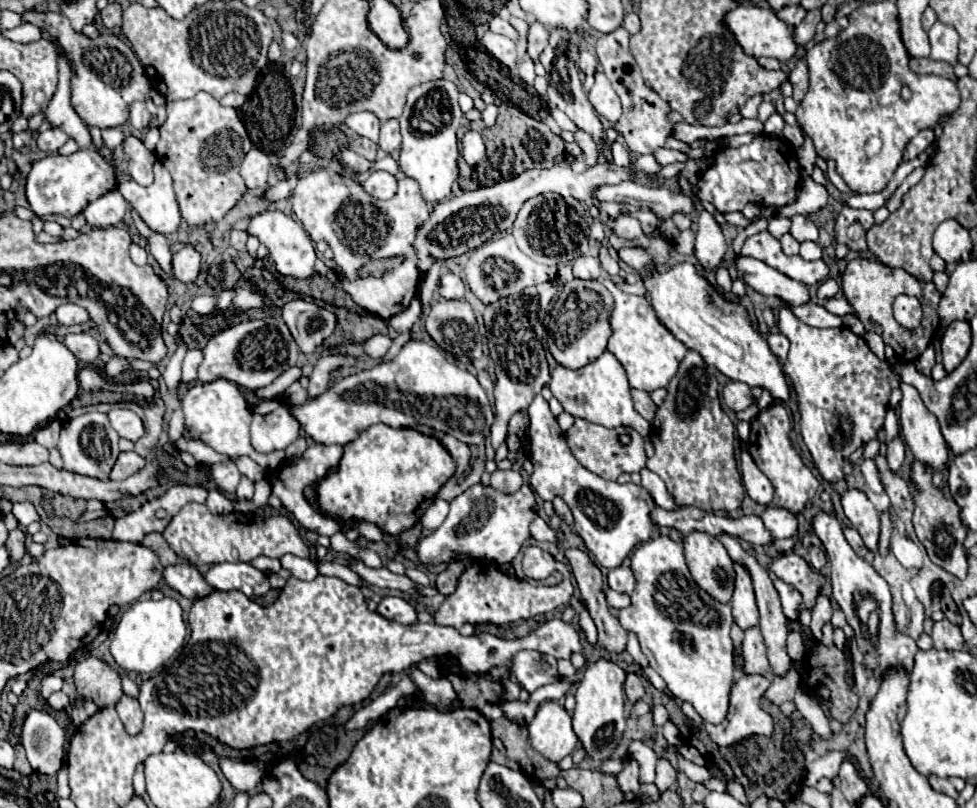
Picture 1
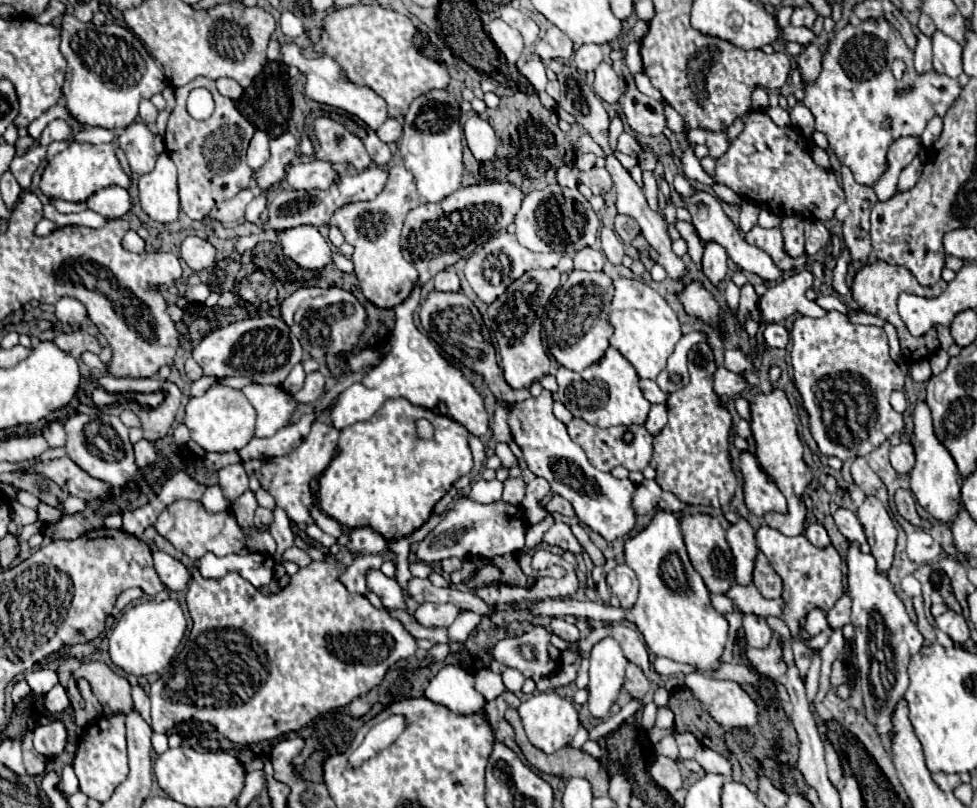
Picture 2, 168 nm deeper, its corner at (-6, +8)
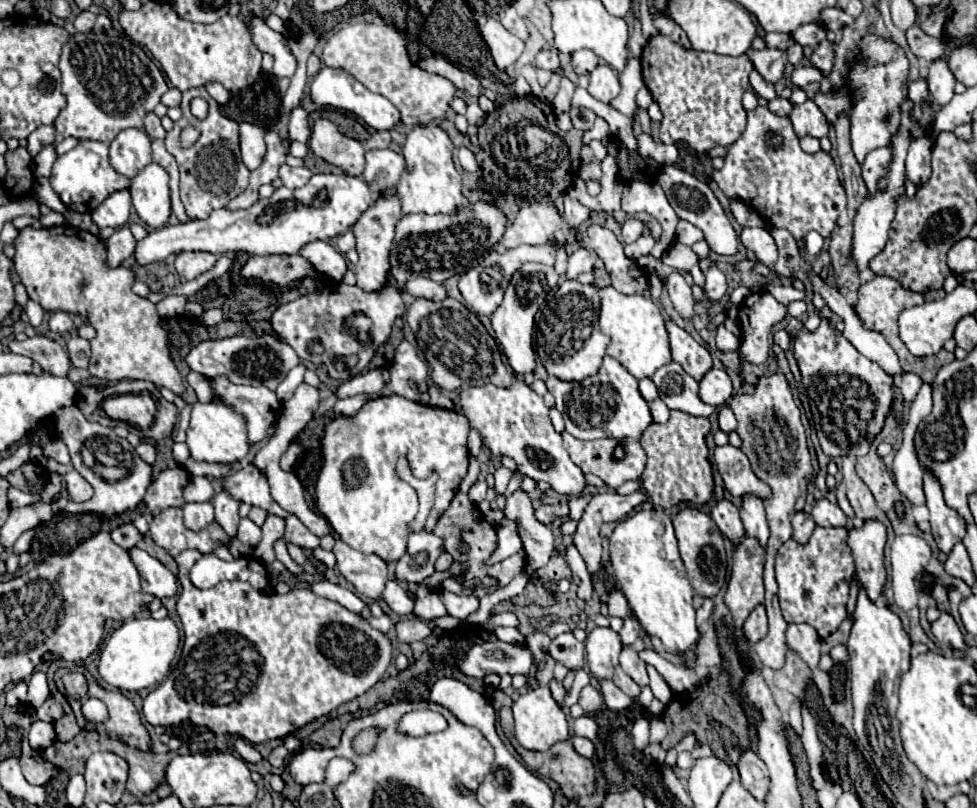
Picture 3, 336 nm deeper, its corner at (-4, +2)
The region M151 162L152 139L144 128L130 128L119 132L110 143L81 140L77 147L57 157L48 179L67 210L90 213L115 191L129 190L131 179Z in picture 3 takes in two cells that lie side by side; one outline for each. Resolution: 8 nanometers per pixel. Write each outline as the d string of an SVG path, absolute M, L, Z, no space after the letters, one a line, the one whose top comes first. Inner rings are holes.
M144 128L124 129L108 144L113 169L129 180L137 177L152 162L152 139Z
M81 140L81 143L59 155L51 169L51 187L65 203L67 210L78 213L93 212L104 199L115 191L129 190L131 180L117 173L109 160L109 144L94 140Z

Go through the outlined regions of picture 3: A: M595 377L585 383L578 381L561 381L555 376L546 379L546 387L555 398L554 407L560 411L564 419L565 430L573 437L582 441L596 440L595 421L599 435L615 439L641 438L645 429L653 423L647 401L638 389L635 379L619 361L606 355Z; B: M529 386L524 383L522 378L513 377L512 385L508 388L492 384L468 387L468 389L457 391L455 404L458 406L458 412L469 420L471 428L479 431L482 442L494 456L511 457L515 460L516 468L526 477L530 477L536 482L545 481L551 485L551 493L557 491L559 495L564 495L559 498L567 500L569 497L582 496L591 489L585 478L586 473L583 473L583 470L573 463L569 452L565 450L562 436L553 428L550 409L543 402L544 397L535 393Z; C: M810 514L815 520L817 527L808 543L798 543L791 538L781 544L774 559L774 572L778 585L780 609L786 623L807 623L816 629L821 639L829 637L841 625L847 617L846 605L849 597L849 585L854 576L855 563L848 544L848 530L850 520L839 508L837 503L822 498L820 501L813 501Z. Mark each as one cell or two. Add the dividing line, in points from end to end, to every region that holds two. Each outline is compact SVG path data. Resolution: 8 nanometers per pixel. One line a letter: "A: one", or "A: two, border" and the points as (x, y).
A: one
B: one
C: two, border (817, 526), (833, 526), (848, 528)

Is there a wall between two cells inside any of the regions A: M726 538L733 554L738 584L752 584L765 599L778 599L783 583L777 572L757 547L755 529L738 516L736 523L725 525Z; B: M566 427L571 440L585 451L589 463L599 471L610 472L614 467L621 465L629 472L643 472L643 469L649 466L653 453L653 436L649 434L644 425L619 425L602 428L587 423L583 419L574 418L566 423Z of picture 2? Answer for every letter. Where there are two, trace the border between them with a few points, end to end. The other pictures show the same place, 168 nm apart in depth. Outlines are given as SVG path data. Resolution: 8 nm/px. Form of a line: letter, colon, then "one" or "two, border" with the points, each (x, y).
A: two, border (759, 550), (754, 558), (751, 574), (752, 583)
B: one

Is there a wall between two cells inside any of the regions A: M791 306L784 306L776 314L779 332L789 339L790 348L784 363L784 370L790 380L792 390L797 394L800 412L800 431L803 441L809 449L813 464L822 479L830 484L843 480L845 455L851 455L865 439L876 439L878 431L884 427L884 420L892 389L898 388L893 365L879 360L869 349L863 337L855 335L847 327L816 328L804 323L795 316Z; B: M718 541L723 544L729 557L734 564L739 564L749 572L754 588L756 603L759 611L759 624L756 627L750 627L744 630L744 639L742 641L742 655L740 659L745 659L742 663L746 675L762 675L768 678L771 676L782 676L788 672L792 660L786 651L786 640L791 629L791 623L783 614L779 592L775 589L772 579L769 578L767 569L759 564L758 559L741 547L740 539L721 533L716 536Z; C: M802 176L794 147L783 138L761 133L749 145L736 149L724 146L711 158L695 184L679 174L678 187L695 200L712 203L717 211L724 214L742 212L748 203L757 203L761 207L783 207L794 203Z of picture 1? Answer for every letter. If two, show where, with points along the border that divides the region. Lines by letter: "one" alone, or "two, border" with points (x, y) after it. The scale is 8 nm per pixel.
A: one
B: two, border (758, 626), (765, 651), (771, 675)
C: one

